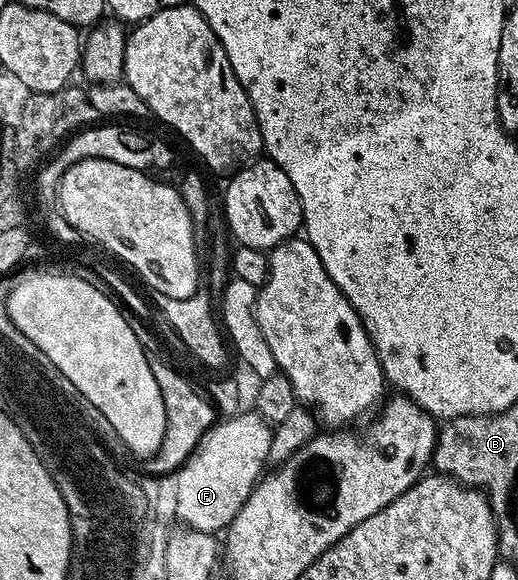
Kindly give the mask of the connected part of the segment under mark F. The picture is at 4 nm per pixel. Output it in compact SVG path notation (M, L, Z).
M240 411L232 417L220 420L211 426L197 443L186 463L174 474L175 480L175 513L182 524L189 529L212 535L226 530L231 520L238 515L241 507L249 499L257 482L264 476L263 464L268 464L271 456L272 426L254 411Z

